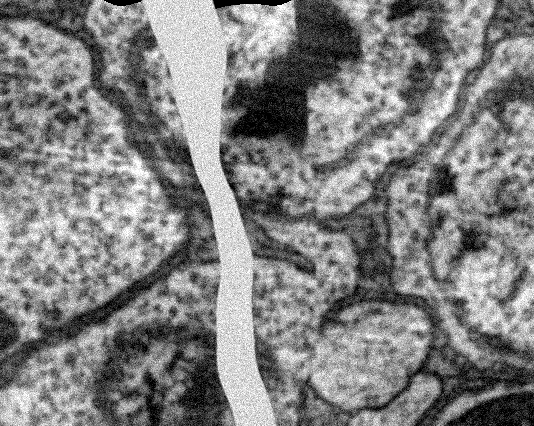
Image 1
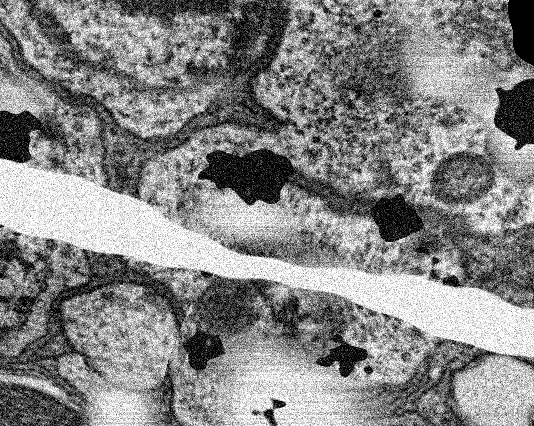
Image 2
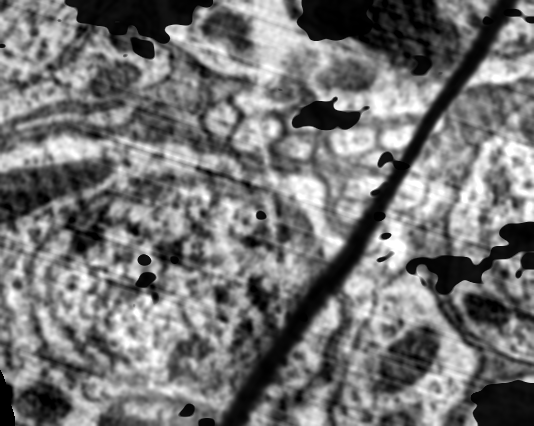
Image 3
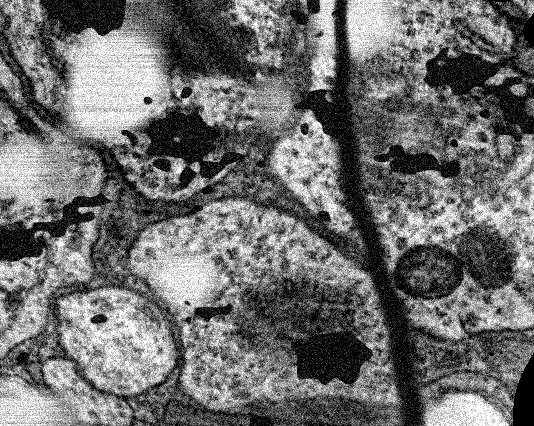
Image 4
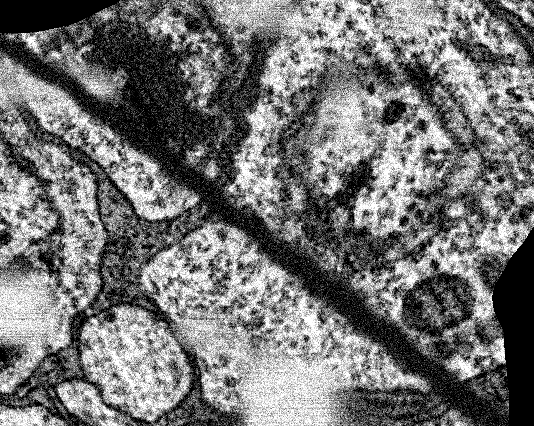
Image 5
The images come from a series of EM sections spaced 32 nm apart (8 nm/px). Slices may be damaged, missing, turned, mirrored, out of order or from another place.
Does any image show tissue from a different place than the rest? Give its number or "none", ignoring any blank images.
3

